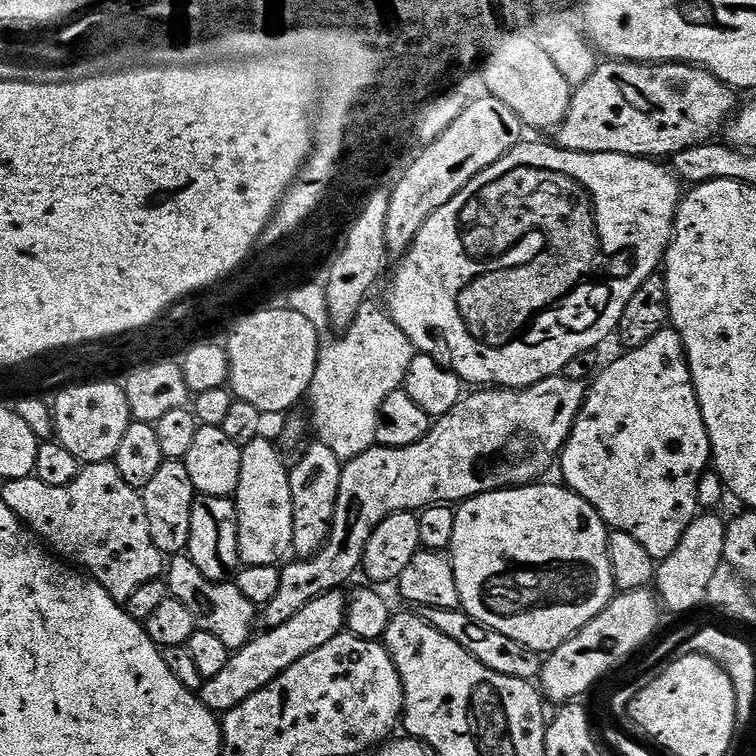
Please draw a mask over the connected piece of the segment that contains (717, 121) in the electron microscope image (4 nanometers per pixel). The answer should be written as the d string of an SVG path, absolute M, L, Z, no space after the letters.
M600 62L586 82L575 85L568 113L558 128L558 144L571 152L671 158L695 144L709 143L737 111L736 96L714 73L695 64Z

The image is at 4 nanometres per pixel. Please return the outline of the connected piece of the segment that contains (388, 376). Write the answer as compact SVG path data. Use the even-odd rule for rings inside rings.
M372 307L361 308L352 325L321 351L306 397L307 403L312 403L310 424L316 427L315 439L330 446L341 462L358 458L358 454L377 447L382 402L403 389L406 370L410 370L410 362L418 355L417 345L392 321L387 311Z

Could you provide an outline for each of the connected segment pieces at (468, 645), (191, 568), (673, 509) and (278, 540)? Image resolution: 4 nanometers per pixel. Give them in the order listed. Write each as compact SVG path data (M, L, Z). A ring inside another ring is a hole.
M426 606L419 609L418 615L426 622L430 622L434 630L446 634L446 638L454 638L454 642L458 642L458 646L462 646L466 654L478 658L478 662L482 662L486 670L494 670L494 674L506 674L506 678L532 682L544 669L545 657L541 653L530 650L530 646L522 646L522 642L514 642L514 638L506 638L506 634L498 634L498 630L490 630L490 626L478 622L461 607L442 610Z
M176 554L171 557L166 568L166 583L171 599L182 602L182 606L186 606L190 614L194 614L194 622L199 631L215 634L227 648L233 650L246 646L246 642L252 639L254 635L252 627L258 624L258 608L246 598L245 594L242 594L240 589L236 588L235 583L206 578L206 574L202 574L202 570L198 570L198 566L194 566L194 562L186 554Z
M669 326L650 342L623 354L591 381L588 397L558 457L558 469L564 475L563 483L590 502L609 529L630 534L659 562L678 550L682 534L697 515L698 482L710 464L708 431L692 385L688 355L675 328Z
M267 435L259 436L240 450L242 475L238 477L238 490L234 497L238 514L238 554L241 565L250 567L283 565L289 559L294 542L294 498L290 494L288 481L290 468L287 463L284 465L284 456L279 452L281 449L277 441L268 439Z

